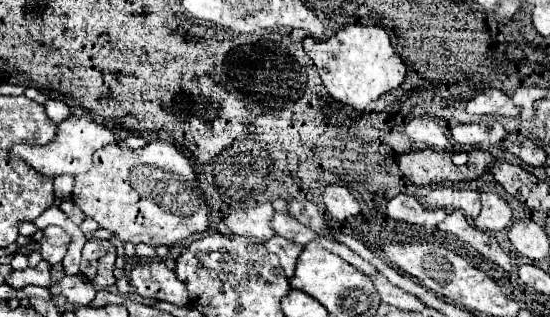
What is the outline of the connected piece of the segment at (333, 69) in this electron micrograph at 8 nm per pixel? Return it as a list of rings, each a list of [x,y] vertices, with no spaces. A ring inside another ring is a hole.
[[[346,26],[328,40],[304,38],[304,52],[316,64],[322,84],[328,94],[346,106],[352,106],[358,112],[364,112],[366,106],[378,100],[382,94],[396,90],[406,78],[406,64],[394,52],[390,38],[380,26]]]

